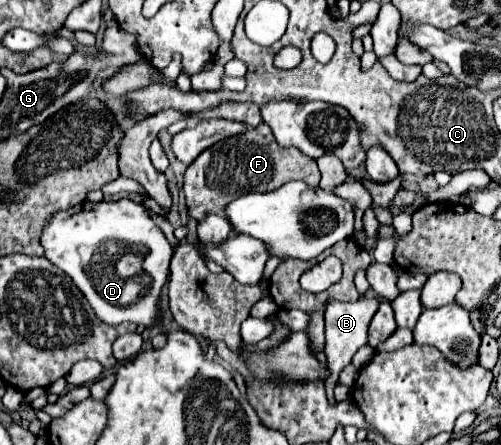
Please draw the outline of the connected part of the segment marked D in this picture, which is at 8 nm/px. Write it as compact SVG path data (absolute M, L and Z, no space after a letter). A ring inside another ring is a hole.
M122 198L118 202L82 202L70 210L58 210L44 226L40 244L44 248L44 256L62 272L66 272L80 292L88 298L96 316L110 326L118 326L122 322L134 322L152 326L160 322L160 290L168 280L168 266L172 258L172 246L162 234L162 230L148 216L144 206ZM122 246L128 246L128 252L122 252Z

